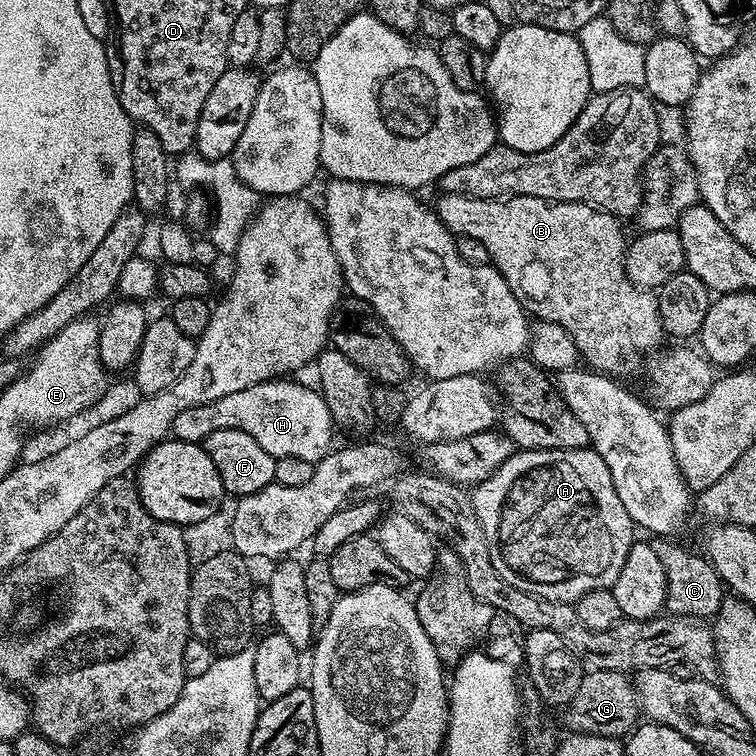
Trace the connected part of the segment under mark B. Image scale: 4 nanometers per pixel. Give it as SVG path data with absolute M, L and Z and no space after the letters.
M449 192L439 198L441 200L434 204L436 217L455 237L478 238L478 242L486 246L492 267L500 271L502 278L506 278L514 298L518 298L524 311L537 321L561 327L575 342L583 363L589 369L616 374L620 368L620 352L644 352L652 347L655 349L655 344L660 339L665 339L657 297L647 288L634 286L626 274L626 239L624 240L624 232L613 213L593 208L591 204L577 204L575 200L553 202L537 196L483 200Z

